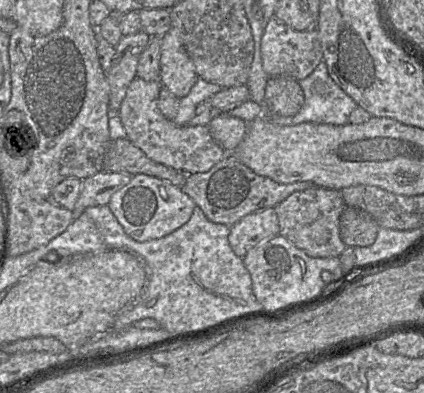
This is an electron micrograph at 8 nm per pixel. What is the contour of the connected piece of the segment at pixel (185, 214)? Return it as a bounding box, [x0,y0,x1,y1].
[107,174,195,242]

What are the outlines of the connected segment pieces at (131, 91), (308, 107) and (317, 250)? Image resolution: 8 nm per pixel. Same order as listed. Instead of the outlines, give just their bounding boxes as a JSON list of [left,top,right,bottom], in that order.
[[117,77,227,173],[268,60,357,126],[274,187,346,257]]

